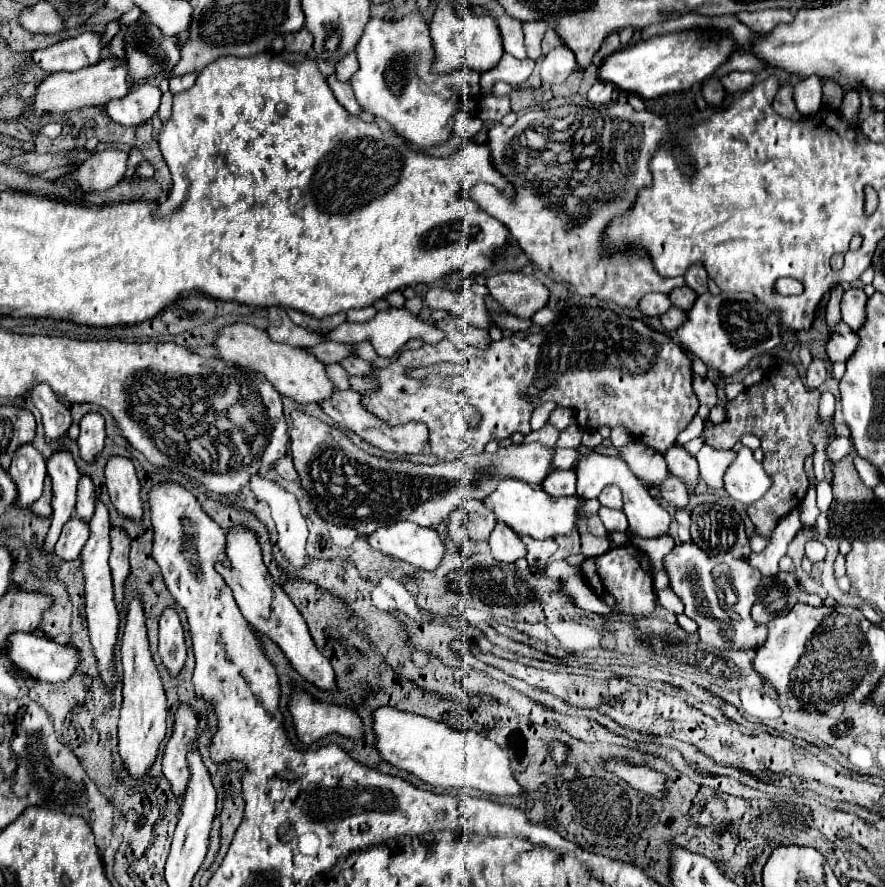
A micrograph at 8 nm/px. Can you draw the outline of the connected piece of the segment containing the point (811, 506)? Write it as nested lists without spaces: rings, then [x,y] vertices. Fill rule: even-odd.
[[[809,491],[805,501],[799,505],[801,507],[801,521],[805,527],[813,527],[815,519],[819,517],[819,509],[815,505],[815,491]]]

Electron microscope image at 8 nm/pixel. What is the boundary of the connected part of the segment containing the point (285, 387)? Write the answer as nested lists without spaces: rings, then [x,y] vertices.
[[[243,323],[223,327],[223,331],[219,333],[219,337],[215,341],[215,349],[217,349],[219,357],[231,365],[263,373],[269,379],[269,383],[275,387],[277,393],[293,399],[295,403],[321,405],[323,401],[333,397],[335,385],[325,371],[325,363],[321,363],[313,353],[309,353],[305,349],[303,351],[289,349],[289,345],[269,339],[269,335],[257,327],[243,325]]]

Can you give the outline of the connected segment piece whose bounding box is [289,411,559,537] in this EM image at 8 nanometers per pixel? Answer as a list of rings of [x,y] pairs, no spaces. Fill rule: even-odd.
[[[303,411],[291,413],[289,427],[295,471],[299,473],[301,487],[311,493],[321,519],[335,525],[353,527],[361,537],[369,537],[379,527],[399,521],[411,521],[421,527],[437,527],[453,509],[461,507],[463,501],[483,501],[487,493],[493,493],[495,485],[503,479],[513,477],[529,485],[541,485],[551,471],[555,455],[555,449],[551,447],[555,447],[557,437],[559,431],[547,423],[543,429],[525,437],[527,443],[501,447],[493,455],[481,453],[465,455],[453,463],[413,465],[409,461],[387,461],[373,457],[353,445],[341,429],[329,427]],[[531,441],[539,441],[543,445]]]

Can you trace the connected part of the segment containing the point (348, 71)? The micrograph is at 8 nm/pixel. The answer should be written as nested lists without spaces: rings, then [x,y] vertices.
[[[347,53],[341,61],[337,61],[335,75],[337,75],[341,81],[349,81],[355,71],[357,71],[357,57],[355,57],[355,53]]]

